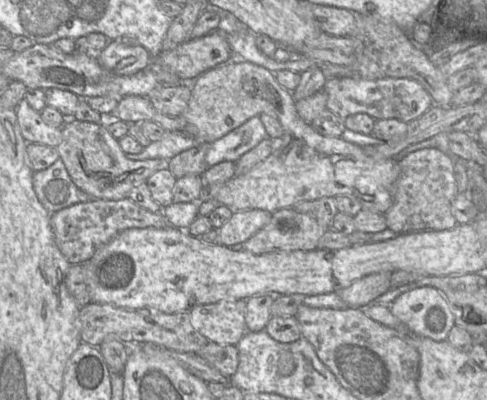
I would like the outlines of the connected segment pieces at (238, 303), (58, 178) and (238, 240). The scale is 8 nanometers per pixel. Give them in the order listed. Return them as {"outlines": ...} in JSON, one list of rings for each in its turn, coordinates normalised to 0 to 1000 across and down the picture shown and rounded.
{"outlines":[[[[454,750],[390,778],[396,818],[431,855],[483,863],[505,833],[505,750]]],[[[123,395],[97,423],[70,430],[66,458],[78,500],[103,533],[191,500],[152,460]]],[[[536,523],[485,528],[476,543],[448,573],[450,610],[466,618],[497,610],[548,563],[559,533]]]]}

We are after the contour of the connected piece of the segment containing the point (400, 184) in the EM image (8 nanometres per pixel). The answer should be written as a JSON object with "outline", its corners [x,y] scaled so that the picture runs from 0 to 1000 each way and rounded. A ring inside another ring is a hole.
{"outline":[[[869,370],[832,388],[817,403],[821,435],[807,465],[807,508],[789,533],[795,568],[813,585],[875,575],[910,578],[940,558],[926,533],[926,510],[938,488],[928,390],[895,370]]]}

